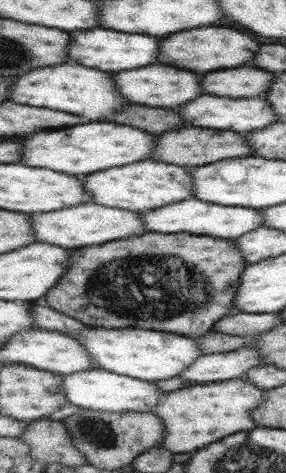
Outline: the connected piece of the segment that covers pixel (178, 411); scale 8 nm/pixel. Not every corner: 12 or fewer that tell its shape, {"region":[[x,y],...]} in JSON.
{"region":[[190,384],[153,406],[163,449],[191,453],[253,429],[263,389]]}

